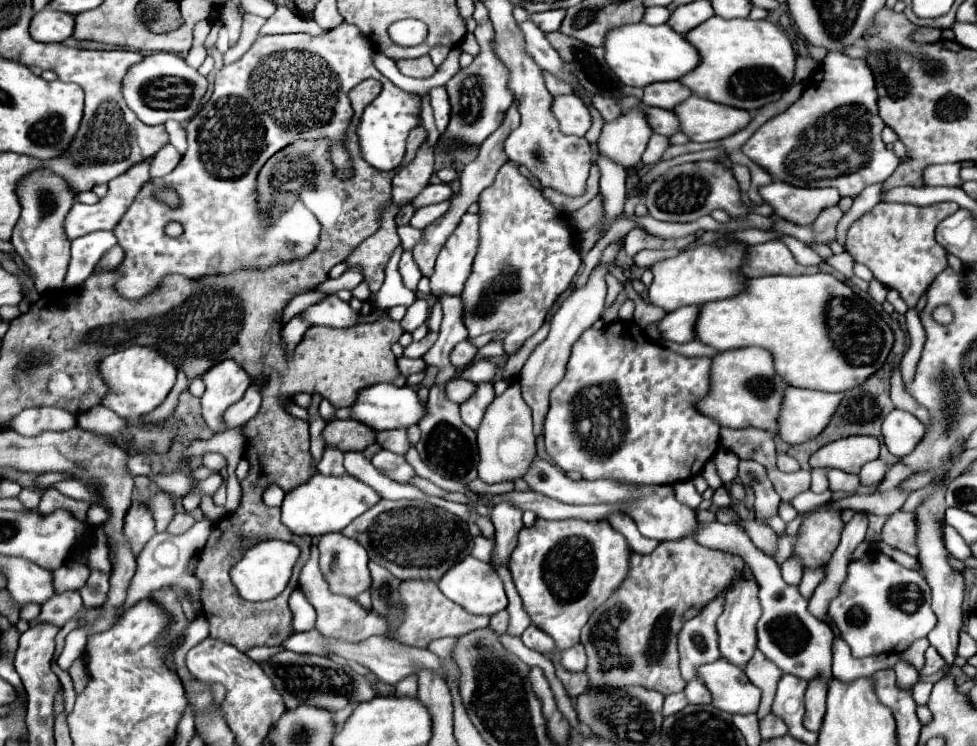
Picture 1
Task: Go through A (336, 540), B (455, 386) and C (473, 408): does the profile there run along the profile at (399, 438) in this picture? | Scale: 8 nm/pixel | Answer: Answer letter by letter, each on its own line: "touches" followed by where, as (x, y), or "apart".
A: apart
B: apart
C: apart

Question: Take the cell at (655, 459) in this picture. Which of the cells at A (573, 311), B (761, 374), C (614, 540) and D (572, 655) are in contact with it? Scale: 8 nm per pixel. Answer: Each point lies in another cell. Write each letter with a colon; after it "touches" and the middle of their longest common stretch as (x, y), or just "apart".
A: touches (562, 377)
B: touches (706, 395)
C: apart
D: apart

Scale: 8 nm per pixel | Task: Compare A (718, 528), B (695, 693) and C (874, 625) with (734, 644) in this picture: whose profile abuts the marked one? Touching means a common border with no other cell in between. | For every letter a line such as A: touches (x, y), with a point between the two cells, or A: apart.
A: touches (761, 609)
B: apart
C: apart

